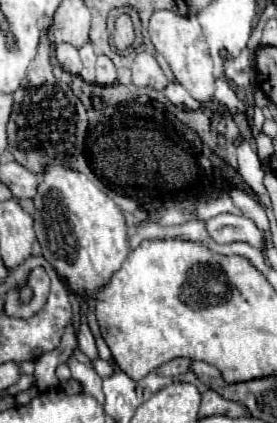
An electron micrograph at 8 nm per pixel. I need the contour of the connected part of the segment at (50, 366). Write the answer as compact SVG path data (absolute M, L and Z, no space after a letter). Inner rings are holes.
M67 326L67 332L63 334L63 340L59 344L59 348L51 350L51 352L45 352L43 356L39 356L35 360L35 386L41 390L41 392L47 392L47 390L55 390L59 386L59 380L55 376L55 370L59 364L65 364L69 360L69 356L73 354L77 346L77 338L73 334L73 328Z

